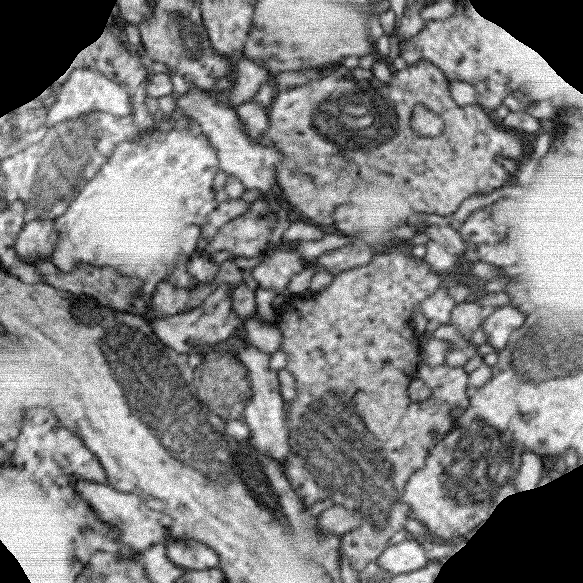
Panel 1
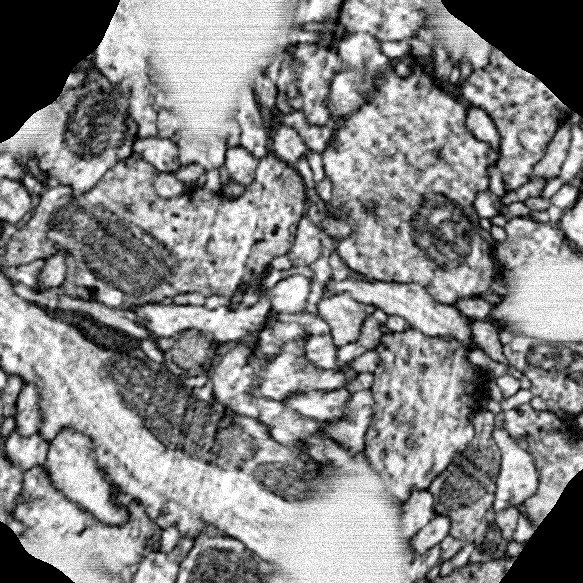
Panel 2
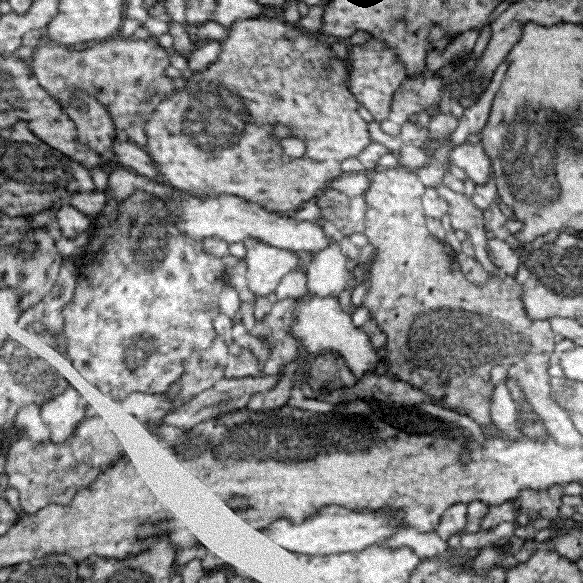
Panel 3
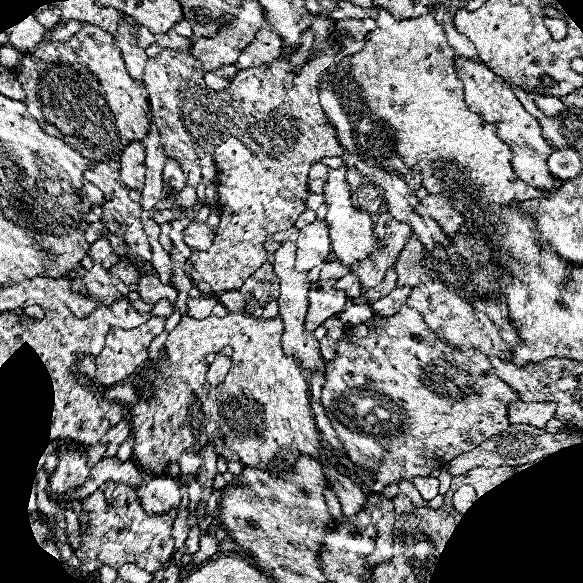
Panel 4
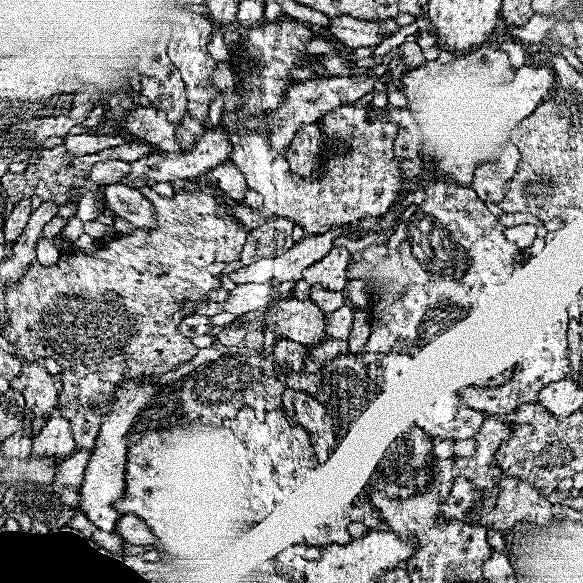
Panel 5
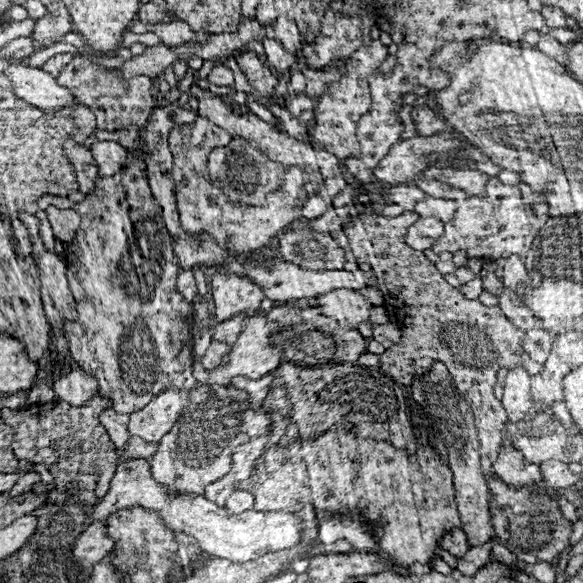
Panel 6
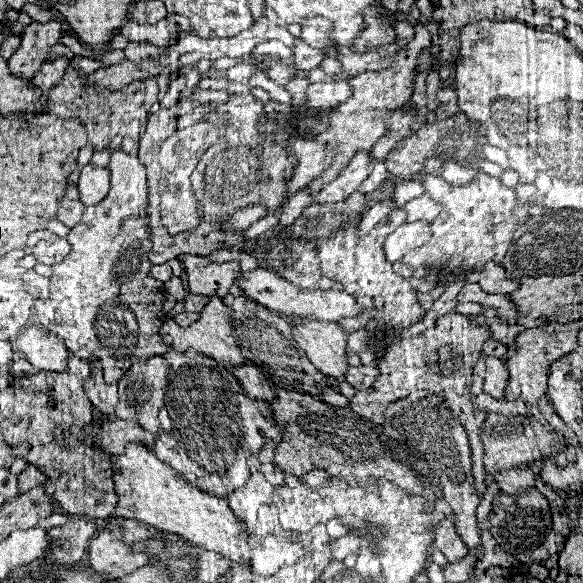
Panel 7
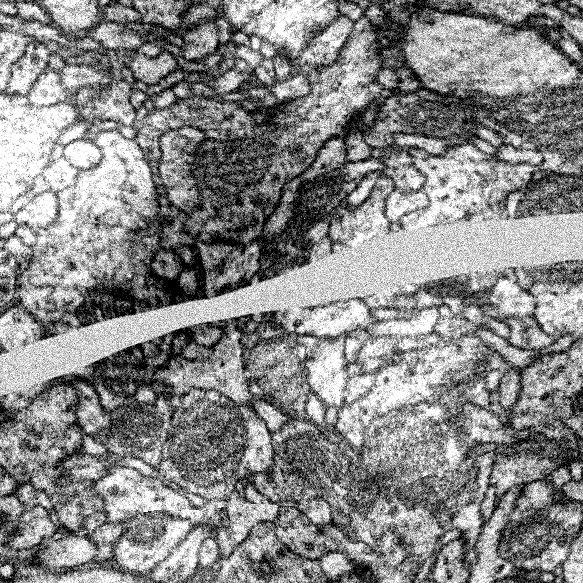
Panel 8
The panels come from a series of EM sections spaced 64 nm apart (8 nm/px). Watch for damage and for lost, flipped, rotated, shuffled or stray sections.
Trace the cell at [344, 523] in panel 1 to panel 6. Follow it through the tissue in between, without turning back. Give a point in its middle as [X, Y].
[516, 471]

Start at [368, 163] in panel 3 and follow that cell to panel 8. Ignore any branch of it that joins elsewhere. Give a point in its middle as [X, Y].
[250, 153]

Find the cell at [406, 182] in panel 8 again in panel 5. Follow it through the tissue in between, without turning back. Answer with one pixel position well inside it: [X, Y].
[104, 173]

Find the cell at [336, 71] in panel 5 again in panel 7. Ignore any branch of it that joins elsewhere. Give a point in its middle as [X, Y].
[239, 73]

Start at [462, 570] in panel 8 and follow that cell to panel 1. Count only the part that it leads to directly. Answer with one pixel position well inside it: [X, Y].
[188, 555]

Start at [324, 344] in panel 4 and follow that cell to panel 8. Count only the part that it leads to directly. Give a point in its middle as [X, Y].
[168, 265]

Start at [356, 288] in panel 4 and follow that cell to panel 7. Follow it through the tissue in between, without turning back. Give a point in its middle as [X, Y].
[194, 304]

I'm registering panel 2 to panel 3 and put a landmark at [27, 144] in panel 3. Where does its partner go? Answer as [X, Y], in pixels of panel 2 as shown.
[573, 348]

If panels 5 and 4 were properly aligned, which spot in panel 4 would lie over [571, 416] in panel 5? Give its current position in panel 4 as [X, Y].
[551, 416]

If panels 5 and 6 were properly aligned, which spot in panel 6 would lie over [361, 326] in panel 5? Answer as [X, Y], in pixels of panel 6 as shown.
[200, 365]

